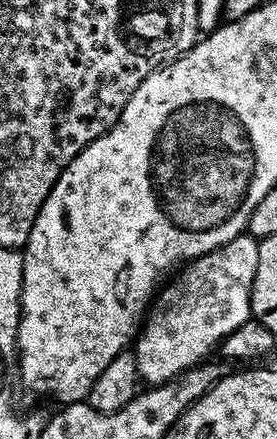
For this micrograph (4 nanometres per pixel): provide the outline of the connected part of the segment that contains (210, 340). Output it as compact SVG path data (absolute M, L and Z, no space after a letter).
M251 235L230 239L230 243L187 262L177 277L155 294L134 341L138 371L149 386L165 385L182 371L201 364L211 349L213 352L224 338L249 321L259 246L260 241Z

